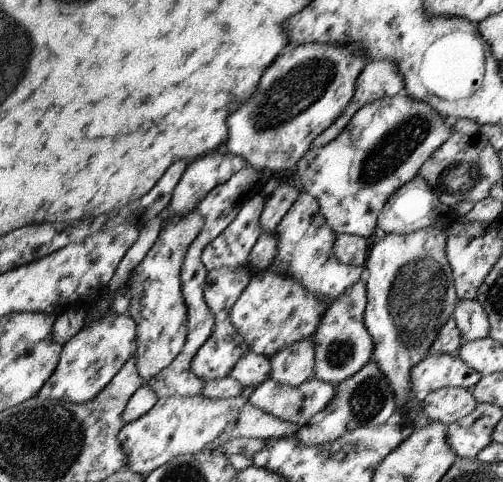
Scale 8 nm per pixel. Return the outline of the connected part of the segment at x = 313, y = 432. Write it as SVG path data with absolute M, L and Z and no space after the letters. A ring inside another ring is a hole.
M375 352L371 354L369 362L357 374L345 378L343 382L335 385L335 388L337 392L335 392L335 398L329 402L329 406L315 414L310 422L298 430L301 442L305 442L307 446L323 446L327 442L331 444L347 430L355 430L359 426L381 426L385 422L394 420L399 410L395 392L375 361Z

